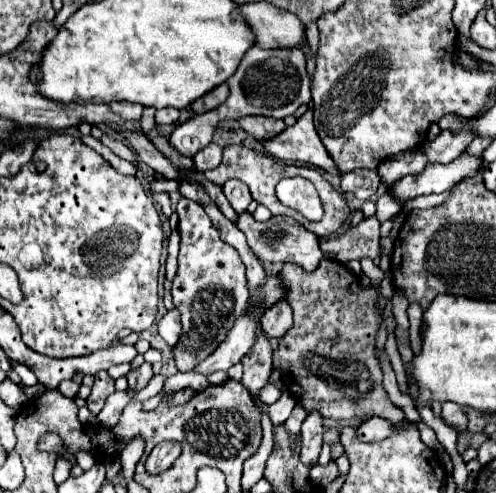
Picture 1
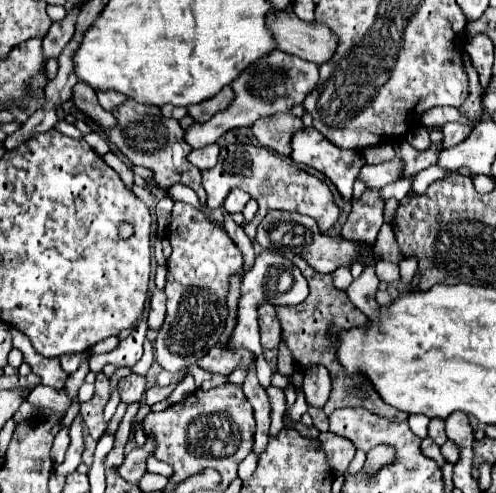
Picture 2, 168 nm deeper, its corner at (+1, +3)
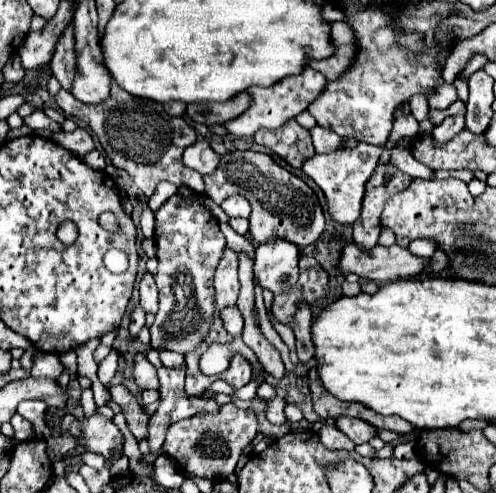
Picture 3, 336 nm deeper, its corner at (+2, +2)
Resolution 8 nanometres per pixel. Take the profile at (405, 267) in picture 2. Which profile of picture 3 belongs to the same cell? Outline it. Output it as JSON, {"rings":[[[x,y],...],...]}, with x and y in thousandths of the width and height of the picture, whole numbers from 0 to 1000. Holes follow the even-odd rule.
{"rings":[[[835,487],[827,499],[827,511],[831,515],[839,515],[839,519],[855,519],[855,523],[863,523],[863,519],[871,519],[875,511],[879,511],[879,499],[875,499],[875,491],[867,491],[867,487]]]}

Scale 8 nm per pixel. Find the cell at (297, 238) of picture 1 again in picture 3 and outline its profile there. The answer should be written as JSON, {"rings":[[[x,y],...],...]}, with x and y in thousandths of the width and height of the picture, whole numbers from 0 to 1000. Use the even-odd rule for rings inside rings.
{"rings":[[[718,495],[694,503],[685,523],[685,548],[694,556],[718,552],[726,564],[742,564],[754,572],[786,572],[802,564],[843,560],[859,548],[867,523],[835,519],[823,503],[810,499],[758,499],[746,515],[730,511]]]}

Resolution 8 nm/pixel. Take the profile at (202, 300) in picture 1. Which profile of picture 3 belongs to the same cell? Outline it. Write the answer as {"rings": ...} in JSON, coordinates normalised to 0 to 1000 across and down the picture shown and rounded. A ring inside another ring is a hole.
{"rings":[[[363,394],[343,398],[315,426],[310,487],[319,499],[319,544],[310,572],[323,592],[323,629],[306,657],[306,706],[343,706],[363,718],[391,710],[419,677],[431,649],[431,548],[456,507],[452,475],[440,462],[440,446],[399,406],[371,402]]]}

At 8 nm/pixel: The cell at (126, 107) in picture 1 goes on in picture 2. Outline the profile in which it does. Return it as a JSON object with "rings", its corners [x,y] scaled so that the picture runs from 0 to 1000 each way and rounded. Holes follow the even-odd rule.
{"rings":[[[224,185],[196,189],[196,197],[212,225],[232,225],[232,221],[240,221],[240,213],[248,213],[248,205],[256,205],[256,197],[248,197],[248,189],[224,189]]]}

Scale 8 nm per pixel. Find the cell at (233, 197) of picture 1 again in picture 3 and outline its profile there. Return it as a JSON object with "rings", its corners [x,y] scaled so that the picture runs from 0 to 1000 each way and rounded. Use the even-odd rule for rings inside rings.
{"rings":[[[464,398],[448,410],[448,426],[468,442],[468,438],[484,438],[484,442],[500,442],[504,438],[504,414],[496,410],[496,402],[488,398]]]}

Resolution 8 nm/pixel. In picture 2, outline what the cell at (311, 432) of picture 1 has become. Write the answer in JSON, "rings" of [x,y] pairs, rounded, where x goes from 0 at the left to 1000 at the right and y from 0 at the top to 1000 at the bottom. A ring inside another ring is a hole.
{"rings":[[[639,740],[631,748],[619,748],[611,761],[611,797],[623,826],[647,830],[659,817],[659,805],[667,797],[667,769],[655,744]]]}

